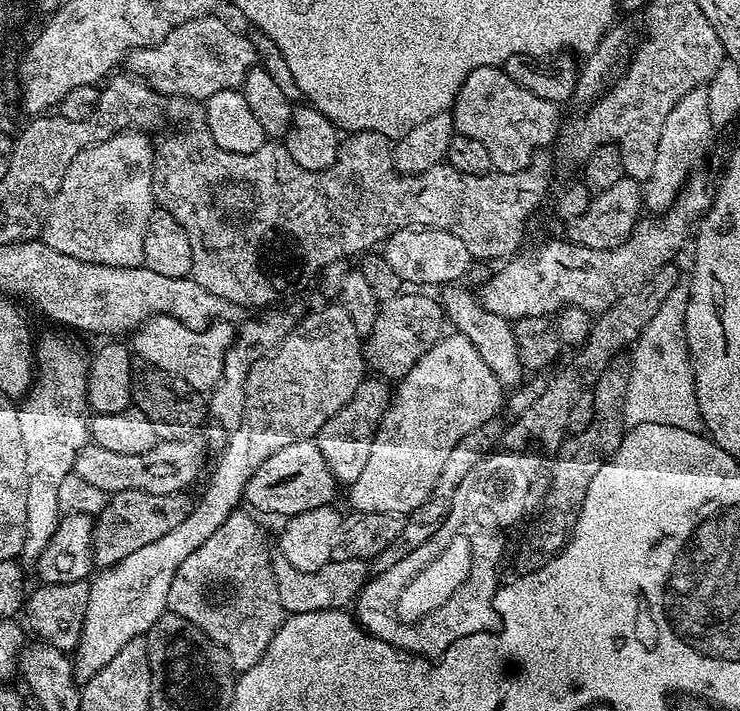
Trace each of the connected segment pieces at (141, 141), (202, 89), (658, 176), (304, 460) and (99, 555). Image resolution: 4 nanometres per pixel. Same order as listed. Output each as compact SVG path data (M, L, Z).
M140 130L119 132L109 140L84 148L69 162L62 186L58 186L58 194L49 204L44 218L42 239L45 244L58 250L58 254L68 254L70 258L91 264L119 268L139 268L143 265L146 222L156 204L156 196L152 193L154 144L143 135L147 136Z
M209 14L206 16L199 16L194 18L190 22L178 25L177 28L172 29L170 34L166 34L166 38L154 48L133 48L126 57L126 65L128 64L127 71L131 73L133 77L143 78L152 89L156 92L162 93L164 96L171 96L173 98L183 98L185 100L195 100L197 102L207 102L214 94L218 94L222 90L230 90L231 88L239 89L243 85L246 74L250 69L257 67L258 53L257 45L251 40L248 41L246 37L240 32L235 32L230 25L224 20L219 20L219 15Z
M695 88L674 110L666 117L663 123L662 136L658 141L657 153L654 159L654 167L651 169L648 180L643 181L644 208L652 214L663 214L668 207L678 198L678 194L684 189L684 184L689 176L697 171L700 159L712 140L714 129L710 122L710 110L708 109L708 93L704 88Z
M310 439L282 446L282 450L270 454L270 458L266 458L266 462L262 462L258 470L254 470L250 482L246 482L244 500L249 504L249 509L257 508L252 509L257 513L265 512L268 516L287 518L306 510L314 510L318 506L332 504L336 488L338 489L338 481L332 477L330 466L326 466L322 450L318 450L315 439Z
M124 490L113 493L107 502L106 507L100 512L93 525L92 553L95 565L100 568L112 567L129 554L134 554L139 547L154 542L170 533L184 518L192 512L193 499L187 497L187 493L176 493L174 495L147 494L146 491Z

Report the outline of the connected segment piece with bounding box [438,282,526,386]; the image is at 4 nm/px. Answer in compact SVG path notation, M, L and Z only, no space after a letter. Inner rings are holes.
M463 283L445 284L439 289L438 299L444 308L447 323L452 324L457 333L466 339L482 354L482 362L490 366L494 378L498 378L501 386L516 386L525 379L526 373L518 358L518 342L514 342L513 321L502 318L480 302L480 297L471 287Z

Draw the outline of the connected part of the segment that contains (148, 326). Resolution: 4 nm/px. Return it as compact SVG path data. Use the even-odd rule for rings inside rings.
M151 316L131 333L130 348L145 365L177 375L194 390L208 394L220 380L224 359L236 341L236 333L237 329L227 320L215 320L206 328L191 328L173 316Z

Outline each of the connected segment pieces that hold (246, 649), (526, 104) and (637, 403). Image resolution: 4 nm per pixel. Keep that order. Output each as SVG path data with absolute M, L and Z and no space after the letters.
M237 510L178 566L178 574L174 574L174 582L170 582L168 606L171 611L177 612L186 622L194 622L198 630L202 630L218 646L226 650L233 669L237 673L250 670L262 658L266 646L274 638L274 634L283 626L286 613L282 602L278 602L278 586L272 573L272 556L260 537L260 528L256 525L257 517L244 510Z
M482 66L470 73L462 82L450 111L453 129L461 136L482 142L490 154L493 169L506 174L529 168L534 163L532 155L546 147L560 128L561 109L518 86L500 66Z
M681 282L674 286L670 298L662 302L658 314L650 318L646 330L642 330L642 334L632 345L624 407L624 422L629 429L643 424L661 424L678 426L678 430L704 432L704 417L698 410L692 363L686 346L687 313L688 284Z

